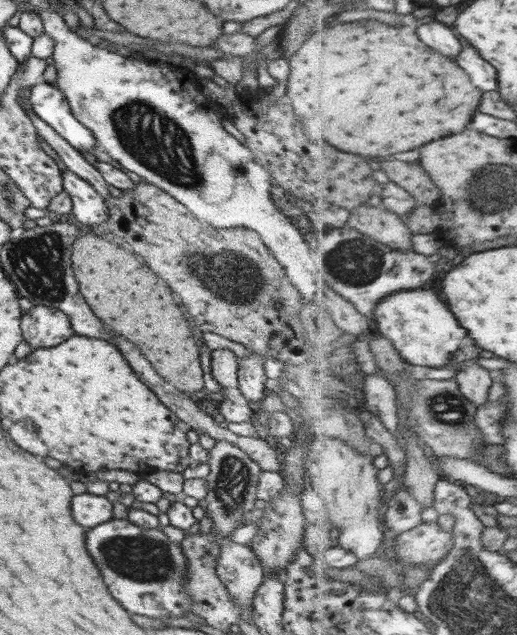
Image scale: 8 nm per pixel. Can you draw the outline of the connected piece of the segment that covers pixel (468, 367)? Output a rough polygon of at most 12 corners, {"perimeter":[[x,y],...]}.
{"perimeter":[[462,362],[456,374],[461,389],[475,405],[489,402],[496,373]]}

